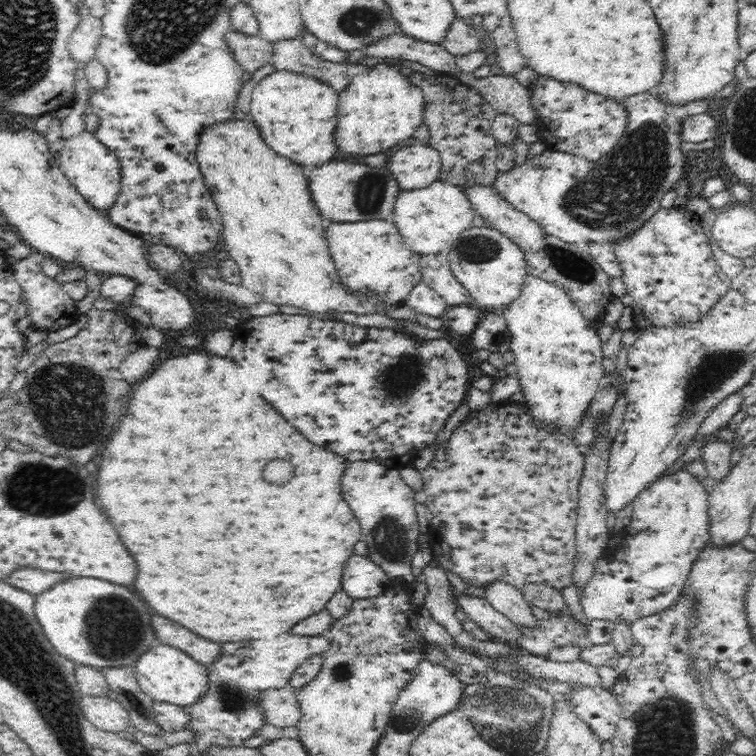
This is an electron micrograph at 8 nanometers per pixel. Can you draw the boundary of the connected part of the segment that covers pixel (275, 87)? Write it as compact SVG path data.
M278 70L264 78L252 92L250 114L274 152L304 166L320 166L330 162L338 152L334 142L338 94L334 88L318 82L316 78Z

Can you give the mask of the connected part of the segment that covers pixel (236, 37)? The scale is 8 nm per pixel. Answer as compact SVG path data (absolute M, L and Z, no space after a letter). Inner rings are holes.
M238 30L230 31L226 36L233 57L245 72L256 72L272 56L272 42L263 39L259 35L252 36Z

